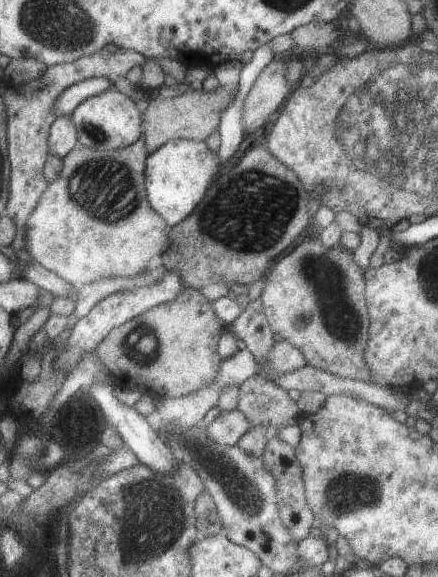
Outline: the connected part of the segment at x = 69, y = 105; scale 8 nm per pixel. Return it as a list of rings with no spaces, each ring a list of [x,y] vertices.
[[[94,77],[68,87],[56,101],[56,116],[71,116],[80,103],[111,89],[112,83],[112,78]]]

